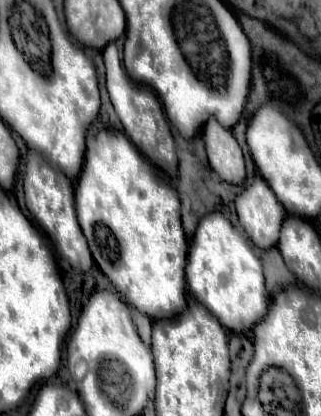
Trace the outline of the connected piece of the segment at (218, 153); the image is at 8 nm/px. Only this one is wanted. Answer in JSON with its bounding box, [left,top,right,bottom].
[203,119,245,185]

